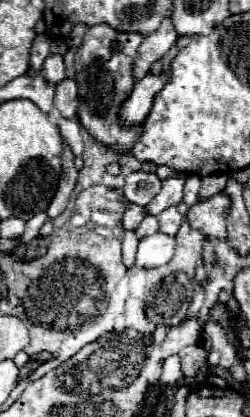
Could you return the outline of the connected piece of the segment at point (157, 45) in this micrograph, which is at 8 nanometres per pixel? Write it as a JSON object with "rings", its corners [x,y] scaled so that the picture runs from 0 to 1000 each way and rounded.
{"rings":[[[656,43],[648,58],[632,62],[632,72],[616,72],[592,86],[576,86],[576,96],[568,96],[560,115],[552,115],[552,139],[528,153],[528,187],[536,187],[536,197],[568,192],[592,177],[600,158],[624,144],[640,144],[696,110],[704,91],[712,91],[712,82],[704,82],[680,43]]]}

